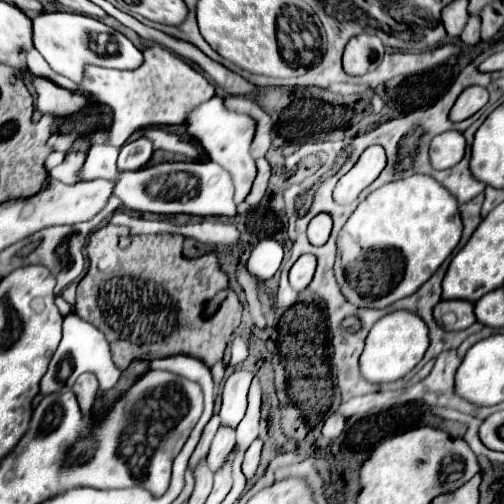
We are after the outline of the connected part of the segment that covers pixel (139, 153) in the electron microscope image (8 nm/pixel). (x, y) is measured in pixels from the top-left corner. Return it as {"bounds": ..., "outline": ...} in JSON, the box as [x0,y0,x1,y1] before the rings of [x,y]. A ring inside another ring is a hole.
{"bounds":[117,137,153,171],"outline":[[[139,137],[131,143],[125,143],[121,147],[119,159],[117,159],[117,169],[119,171],[135,171],[147,165],[147,161],[153,155],[153,143],[145,137]]]}

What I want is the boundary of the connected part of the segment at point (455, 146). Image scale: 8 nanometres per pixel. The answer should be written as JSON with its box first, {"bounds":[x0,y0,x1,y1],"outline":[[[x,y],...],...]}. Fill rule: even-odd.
{"bounds":[431,131,465,169],"outline":[[[445,131],[431,141],[431,165],[435,169],[449,169],[465,157],[465,135],[463,131]]]}

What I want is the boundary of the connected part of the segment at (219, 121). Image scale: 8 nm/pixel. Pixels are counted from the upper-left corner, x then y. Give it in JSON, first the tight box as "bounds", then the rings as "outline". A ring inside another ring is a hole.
{"bounds":[187,95,257,203],"outline":[[[215,95],[213,99],[199,105],[189,117],[187,117],[187,133],[195,137],[211,161],[219,163],[223,169],[231,173],[231,179],[235,183],[235,203],[245,201],[249,195],[249,189],[253,187],[253,181],[257,177],[257,165],[251,157],[251,141],[255,137],[255,121],[245,113],[235,113],[223,105],[223,97]]]}

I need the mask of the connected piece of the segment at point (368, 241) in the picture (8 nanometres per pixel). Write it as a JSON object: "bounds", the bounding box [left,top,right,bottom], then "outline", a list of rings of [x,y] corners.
{"bounds":[335,175,463,309],"outline":[[[411,175],[363,199],[337,239],[335,279],[357,307],[383,309],[415,293],[451,255],[463,233],[457,199],[433,177]]]}

